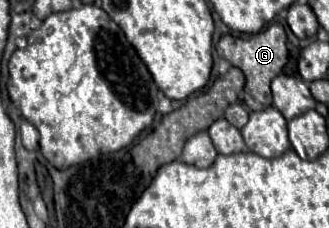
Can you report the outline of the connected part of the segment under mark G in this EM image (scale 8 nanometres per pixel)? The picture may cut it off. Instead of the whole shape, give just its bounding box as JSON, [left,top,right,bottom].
[217,23,287,111]

